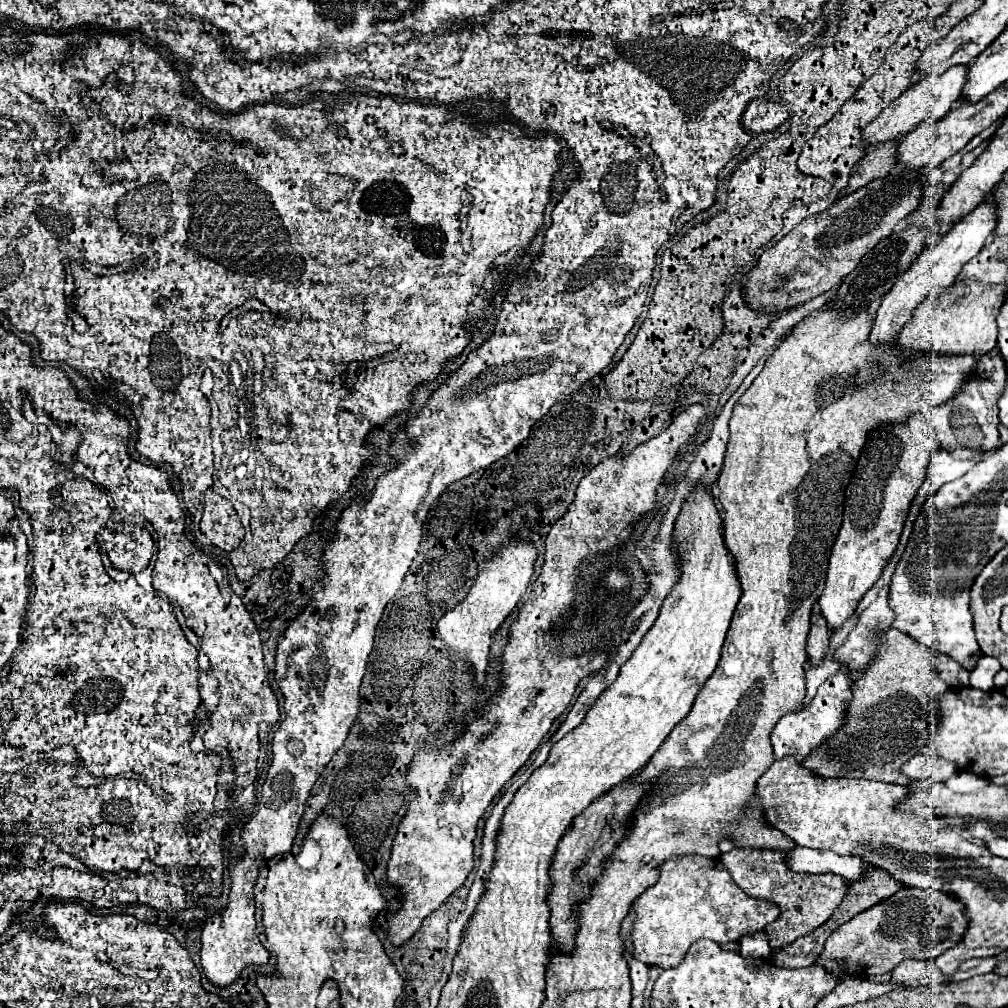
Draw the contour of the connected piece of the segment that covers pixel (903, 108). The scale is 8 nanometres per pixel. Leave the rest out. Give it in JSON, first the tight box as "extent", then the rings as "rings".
{"extent":[864,65,968,145],"rings":[[[956,65],[956,67],[948,69],[946,73],[942,73],[936,79],[922,77],[918,83],[910,85],[868,127],[864,127],[866,145],[876,145],[876,143],[882,143],[882,141],[896,139],[898,135],[904,135],[904,133],[912,131],[924,119],[940,119],[940,117],[944,117],[952,109],[952,105],[960,99],[962,89],[966,85],[966,77],[968,77],[968,65]]]}

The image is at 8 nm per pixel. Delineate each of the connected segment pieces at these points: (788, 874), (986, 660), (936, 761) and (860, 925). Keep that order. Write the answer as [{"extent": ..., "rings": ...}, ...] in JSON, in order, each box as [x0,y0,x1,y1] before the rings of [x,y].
[{"extent":[720,849,848,949],"rings":[[[732,849],[730,853],[720,855],[722,863],[730,871],[734,883],[750,897],[770,901],[780,909],[776,921],[764,927],[764,933],[770,939],[770,947],[782,949],[794,943],[798,937],[812,933],[816,927],[828,921],[832,911],[842,903],[848,893],[848,883],[844,877],[836,877],[832,873],[796,873],[788,869],[786,855],[766,849]]]},{"extent":[969,656,1002,691],"rings":[[[984,656],[977,663],[976,668],[970,672],[969,680],[972,687],[989,691],[995,687],[993,679],[1002,669],[1000,662],[992,656]]]},{"extent":[904,755,956,783],"rings":[[[916,755],[908,763],[904,763],[904,773],[910,779],[932,779],[936,783],[944,781],[956,771],[956,763],[942,759],[942,757],[932,757],[932,755]]]},{"extent":[818,887,968,977],"rings":[[[906,887],[906,889],[900,889],[898,893],[894,893],[892,897],[888,897],[886,901],[872,905],[870,909],[858,913],[854,919],[850,919],[838,931],[834,931],[828,937],[826,947],[824,947],[822,955],[818,957],[818,961],[824,961],[824,967],[834,975],[836,975],[836,967],[832,965],[832,961],[836,961],[836,959],[846,961],[850,975],[856,975],[856,977],[882,975],[882,973],[892,971],[904,959],[938,959],[946,949],[954,947],[962,941],[966,929],[968,929],[968,917],[964,915],[964,907],[962,907],[960,899],[956,899],[948,893],[942,893],[942,891]]]}]

